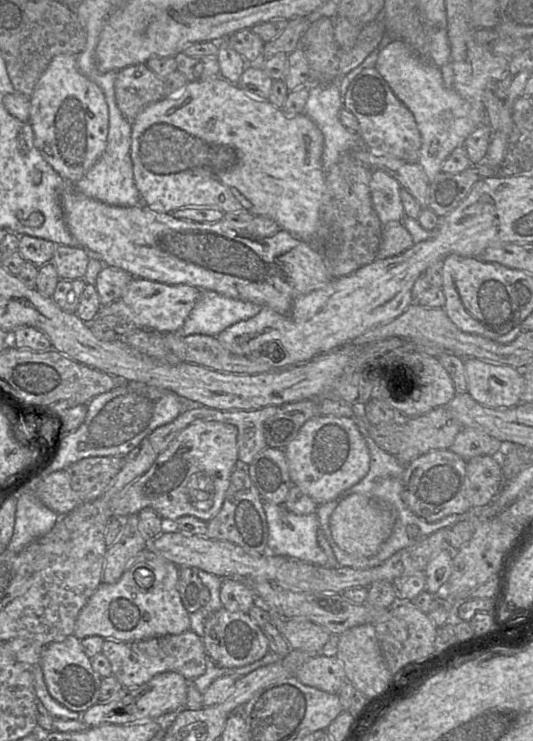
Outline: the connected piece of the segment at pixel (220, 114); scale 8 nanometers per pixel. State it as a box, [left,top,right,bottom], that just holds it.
[130,76,326,242]

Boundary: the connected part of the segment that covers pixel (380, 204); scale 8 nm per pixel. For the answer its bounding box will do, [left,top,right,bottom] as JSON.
[370,170,404,226]

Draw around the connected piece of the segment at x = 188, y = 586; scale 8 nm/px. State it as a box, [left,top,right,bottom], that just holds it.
[177,567,210,614]

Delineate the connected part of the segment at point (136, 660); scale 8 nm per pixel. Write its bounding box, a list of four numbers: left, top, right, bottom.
[103,629,207,688]

